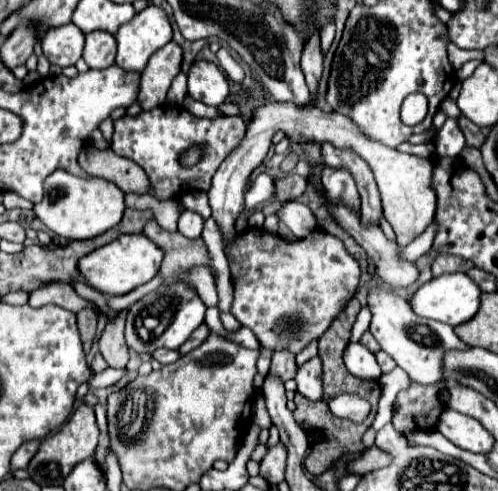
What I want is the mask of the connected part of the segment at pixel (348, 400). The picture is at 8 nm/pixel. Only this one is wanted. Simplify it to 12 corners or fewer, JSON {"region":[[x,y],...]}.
{"region":[[356,393],[332,397],[328,409],[336,417],[362,423],[370,403]]}

